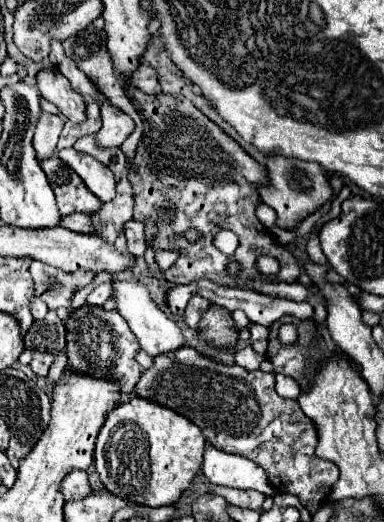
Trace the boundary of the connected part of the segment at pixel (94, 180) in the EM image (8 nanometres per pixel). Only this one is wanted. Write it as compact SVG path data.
M65 148L59 150L59 158L69 164L85 182L85 186L101 200L101 202L109 202L115 196L115 176L113 172L103 166L99 160L95 160L89 154L77 152L75 148Z

